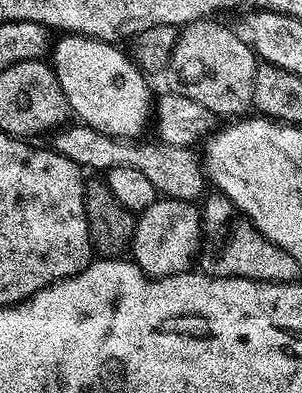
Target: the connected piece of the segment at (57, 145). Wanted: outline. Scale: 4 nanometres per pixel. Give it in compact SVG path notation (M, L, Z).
M73 123L62 128L53 139L51 148L59 155L71 159L71 163L80 165L82 170L101 169L100 171L108 171L115 167L135 167L135 171L147 175L151 187L155 187L162 198L197 203L206 196L207 173L199 160L196 148L175 147L158 143L156 140L137 145L141 143L133 139L108 137L103 135L103 131L95 131L84 123Z

